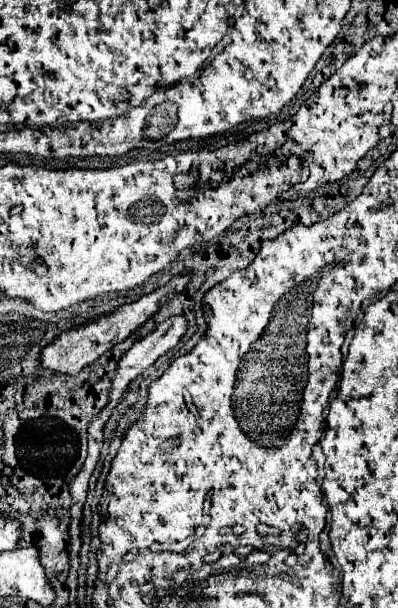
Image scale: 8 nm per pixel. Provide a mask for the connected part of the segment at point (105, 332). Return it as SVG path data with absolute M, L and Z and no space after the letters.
M183 271L181 275L177 275L175 279L171 279L171 283L167 283L165 287L141 297L135 303L123 305L121 309L117 309L113 315L95 319L93 323L87 323L79 329L73 331L65 331L61 333L53 343L45 345L41 349L41 369L43 371L51 371L51 373L63 373L63 375L77 375L83 371L83 367L89 367L91 363L95 363L103 353L107 353L111 347L115 347L119 341L127 339L139 325L143 325L165 301L169 301L175 293L181 293L189 283L189 273Z

